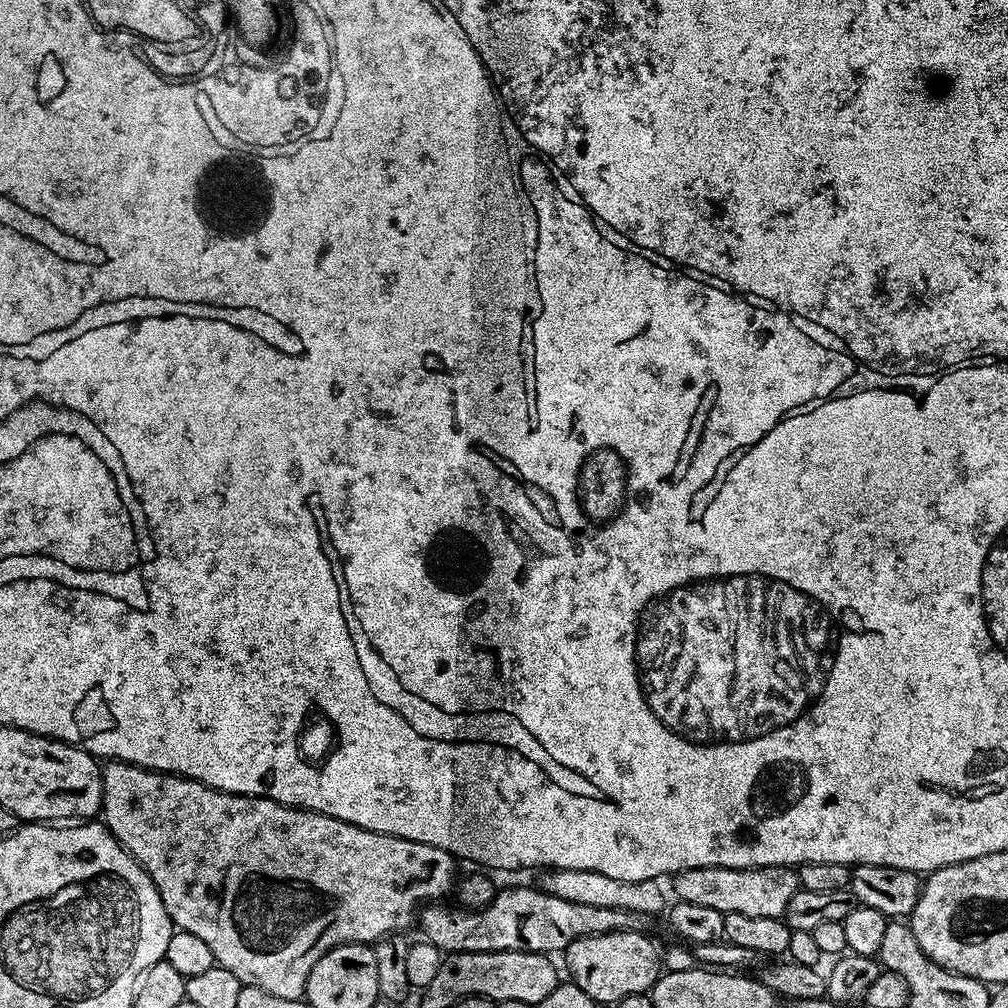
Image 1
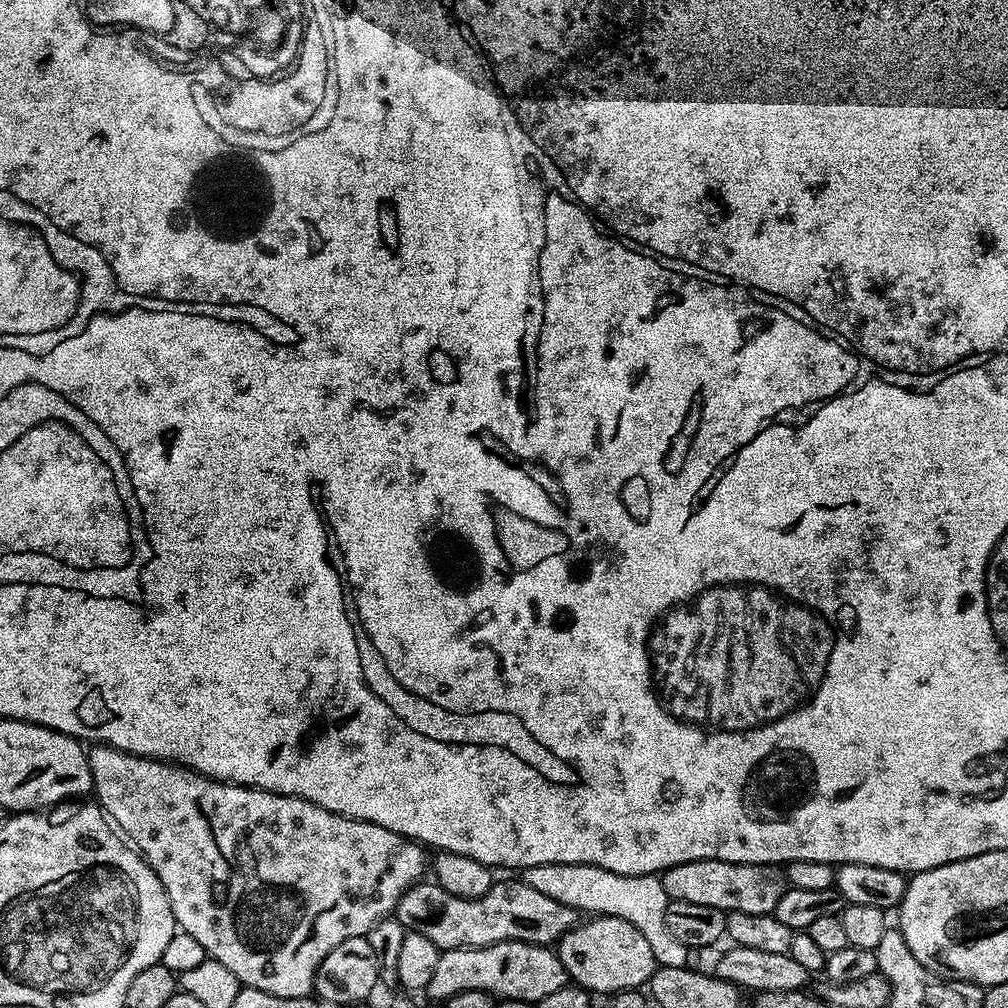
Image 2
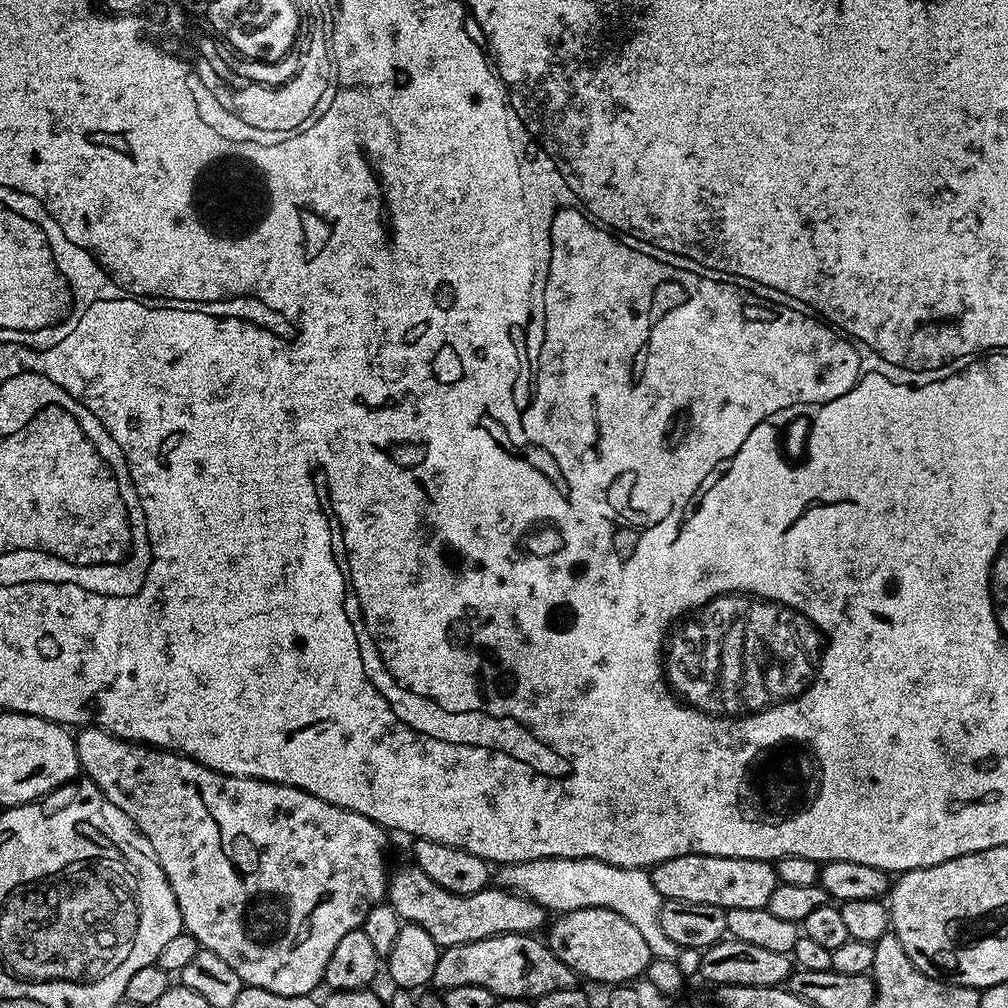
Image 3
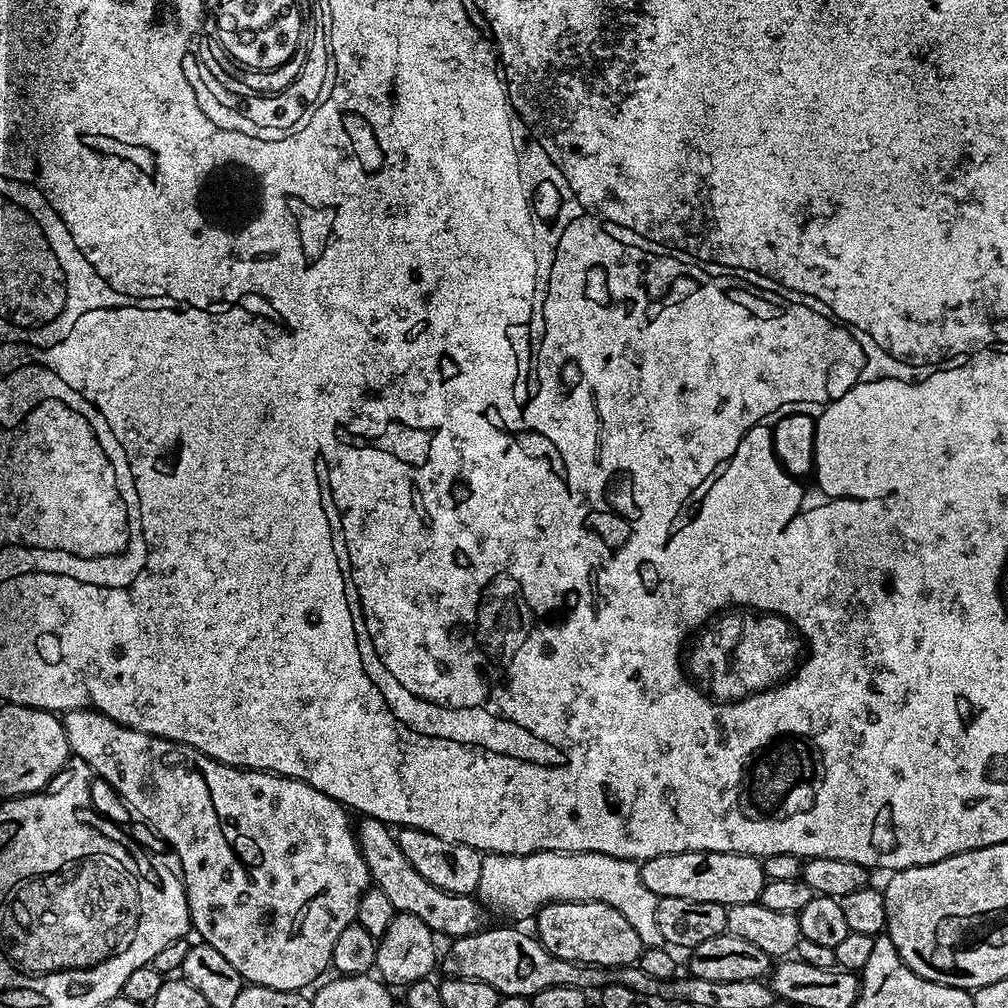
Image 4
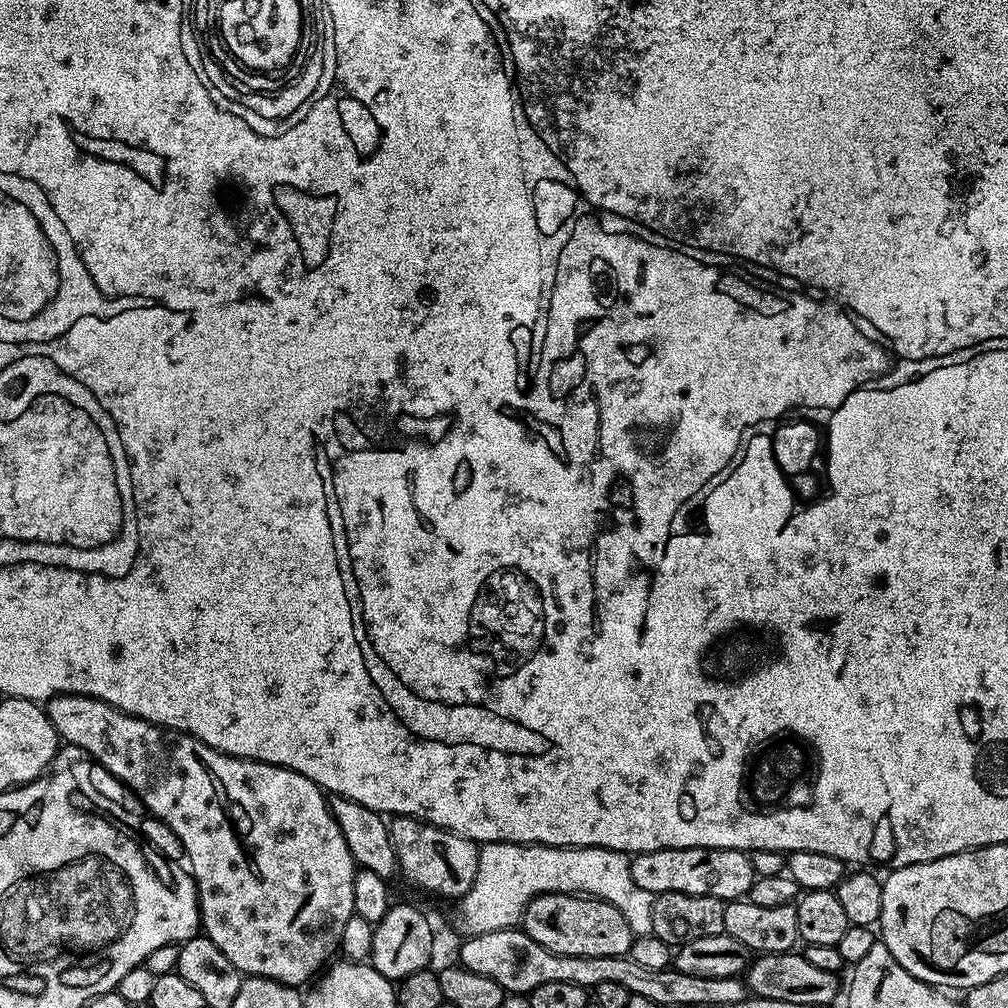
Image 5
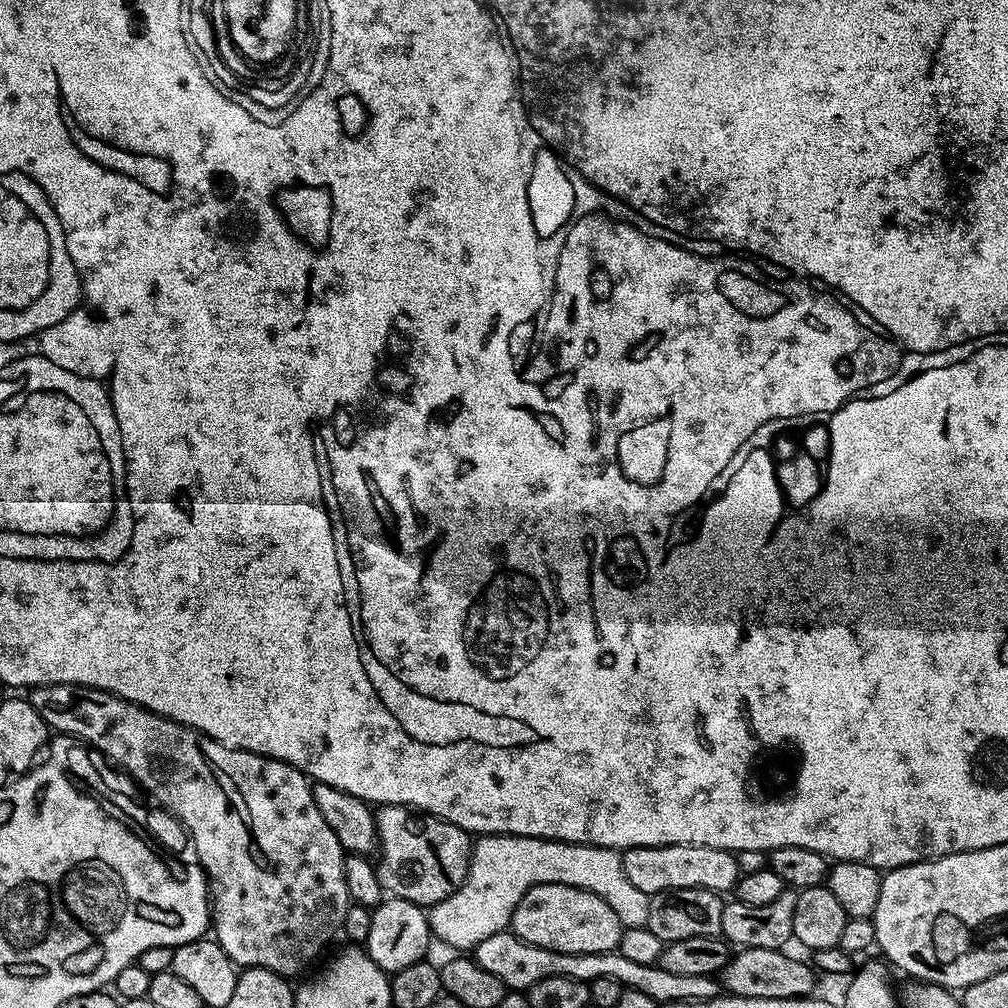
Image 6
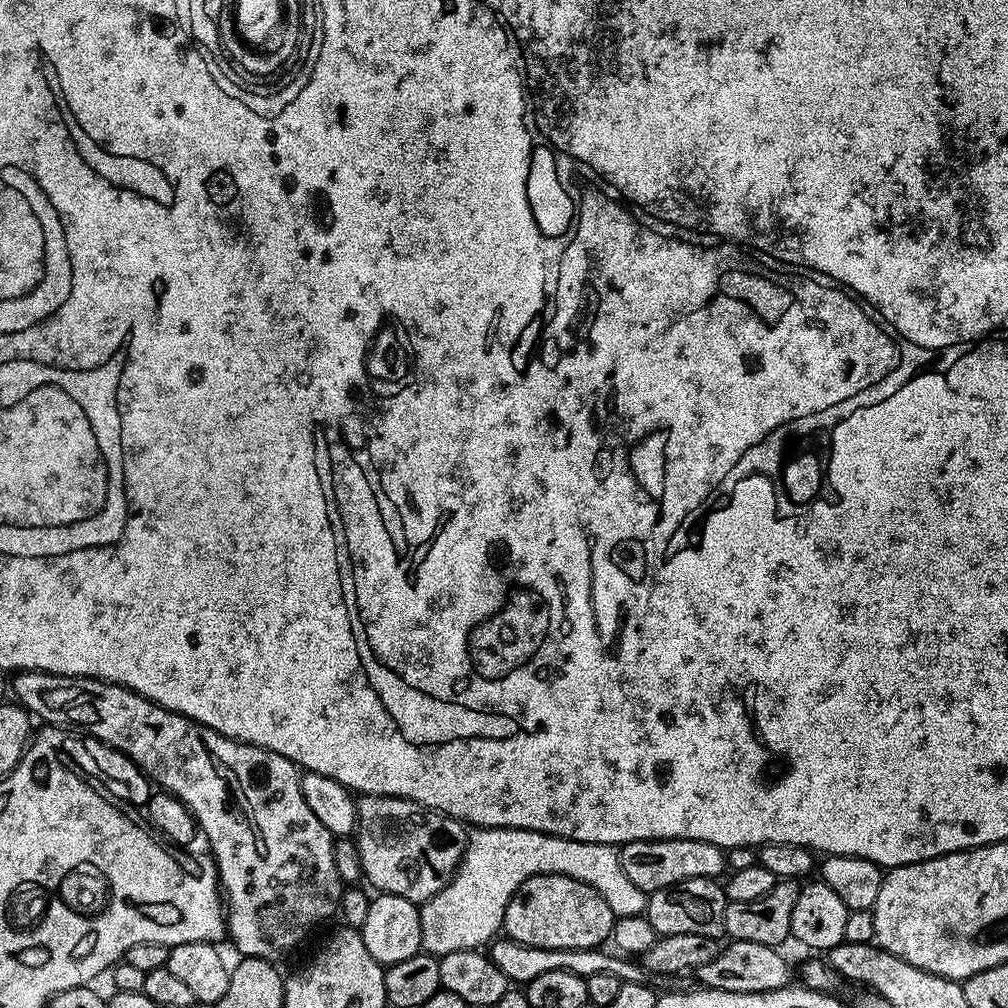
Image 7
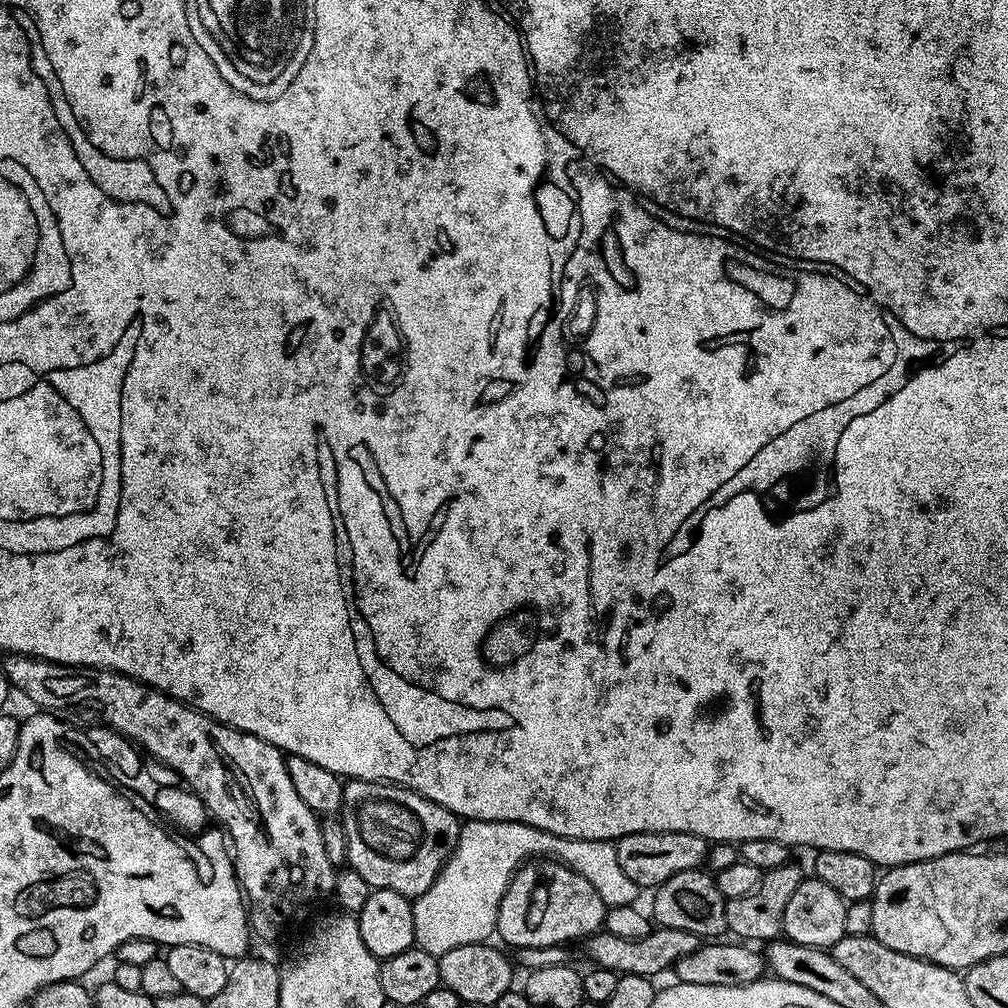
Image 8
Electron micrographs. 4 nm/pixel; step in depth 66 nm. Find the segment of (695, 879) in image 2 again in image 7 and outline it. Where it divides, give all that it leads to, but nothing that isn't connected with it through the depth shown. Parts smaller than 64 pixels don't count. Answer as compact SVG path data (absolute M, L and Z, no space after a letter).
M639 840L619 845L618 851L622 870L626 870L638 890L649 894L674 886L674 882L682 882L686 878L716 880L726 872L725 849L701 840Z

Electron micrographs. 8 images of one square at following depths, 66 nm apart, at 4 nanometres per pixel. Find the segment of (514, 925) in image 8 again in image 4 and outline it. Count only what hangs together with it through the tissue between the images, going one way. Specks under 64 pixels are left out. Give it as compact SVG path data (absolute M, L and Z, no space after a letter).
M558 902L557 904L547 904L535 913L536 929L534 935L539 940L540 945L550 954L562 958L566 962L575 964L592 964L595 968L624 968L628 964L636 964L640 959L641 952L645 946L638 938L638 930L622 918L614 906L606 906L602 902Z

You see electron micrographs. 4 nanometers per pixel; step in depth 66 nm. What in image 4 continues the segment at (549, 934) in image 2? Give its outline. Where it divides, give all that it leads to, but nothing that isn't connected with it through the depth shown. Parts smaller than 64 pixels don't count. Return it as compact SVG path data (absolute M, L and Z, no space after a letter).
M363 817L355 825L356 839L360 841L360 852L368 867L371 883L382 890L382 894L390 897L394 910L402 914L414 914L414 918L422 918L426 926L437 937L455 938L469 936L485 927L485 909L475 895L463 896L450 894L446 890L438 890L434 882L426 882L414 866L410 866L410 858L402 854L397 833L389 825L382 823L378 818Z

